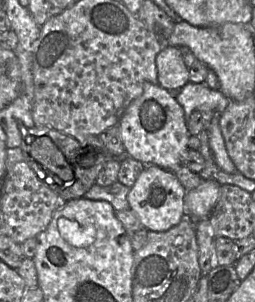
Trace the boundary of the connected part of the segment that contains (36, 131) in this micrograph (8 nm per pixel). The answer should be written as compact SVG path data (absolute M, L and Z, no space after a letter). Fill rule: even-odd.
M46 126L30 128L29 135L26 136L22 141L22 144L20 145L21 149L28 152L29 158L32 158L30 155L30 146L32 142L37 138L35 136L49 137L61 150L71 168L73 169L74 178L70 182L62 181L52 172L48 174L47 179L45 178L46 185L65 201L84 198L85 193L89 191L94 184L96 184L97 176L103 169L104 165L110 160L117 159L120 161L122 159L112 156L98 136L90 136L84 140L77 140L69 135L66 135L60 131L56 131L52 128L48 128Z

